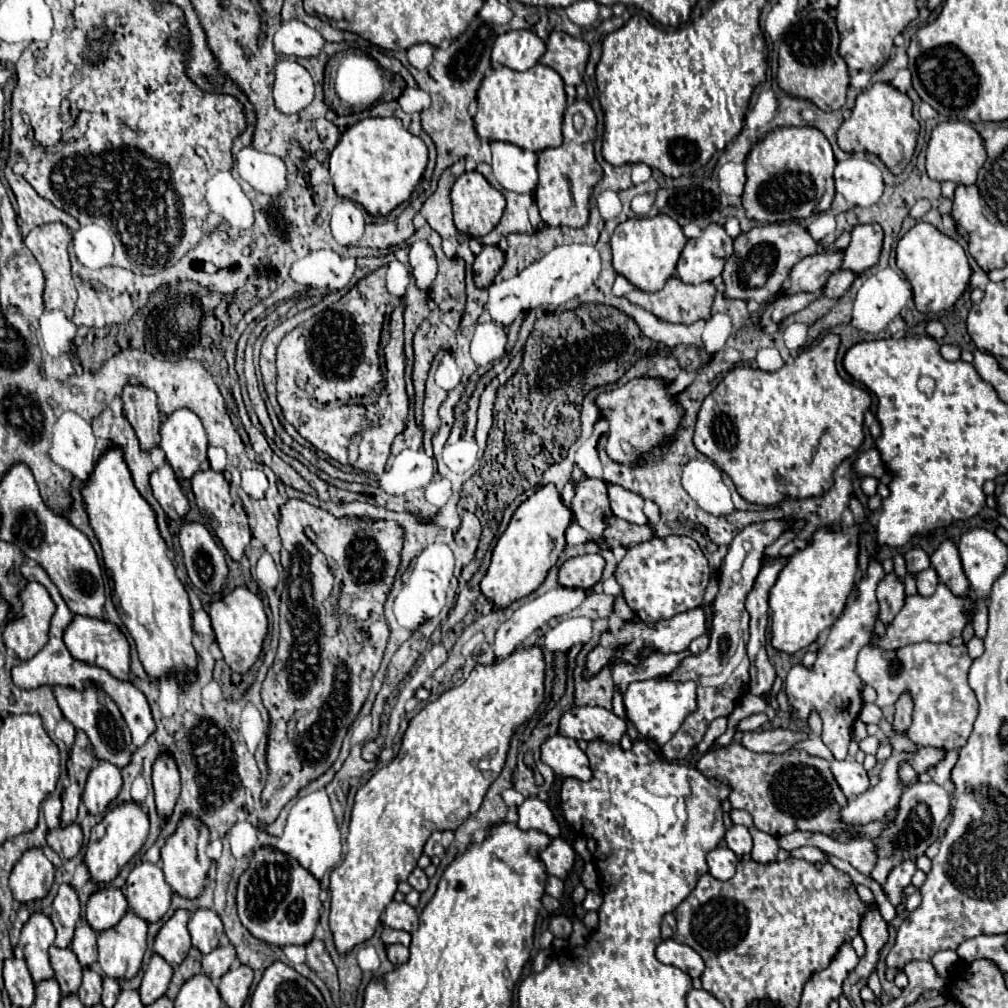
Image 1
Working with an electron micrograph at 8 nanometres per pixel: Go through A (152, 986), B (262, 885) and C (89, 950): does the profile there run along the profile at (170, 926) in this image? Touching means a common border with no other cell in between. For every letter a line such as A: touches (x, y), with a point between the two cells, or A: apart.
A: touches (164, 959)
B: apart
C: apart

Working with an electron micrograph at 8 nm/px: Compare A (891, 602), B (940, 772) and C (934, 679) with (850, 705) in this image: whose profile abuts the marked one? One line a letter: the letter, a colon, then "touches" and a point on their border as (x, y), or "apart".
A: touches (876, 596)
B: apart
C: touches (855, 667)

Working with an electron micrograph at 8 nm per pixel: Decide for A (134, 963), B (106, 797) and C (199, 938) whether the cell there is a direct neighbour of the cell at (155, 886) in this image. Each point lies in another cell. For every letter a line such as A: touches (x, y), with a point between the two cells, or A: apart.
A: touches (138, 916)
B: apart
C: apart

